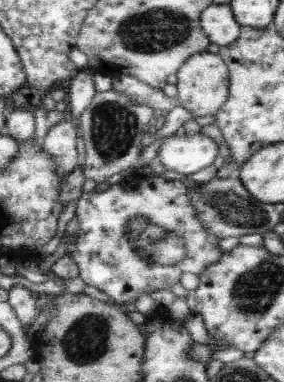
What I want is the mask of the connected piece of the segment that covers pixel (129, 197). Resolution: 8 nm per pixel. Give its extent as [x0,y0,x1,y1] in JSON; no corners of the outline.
[69,177,223,306]

